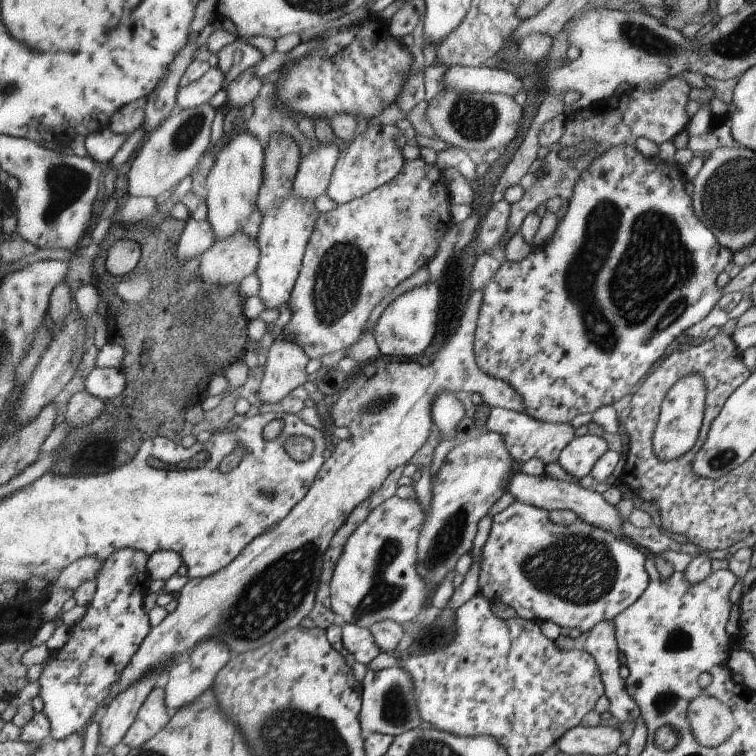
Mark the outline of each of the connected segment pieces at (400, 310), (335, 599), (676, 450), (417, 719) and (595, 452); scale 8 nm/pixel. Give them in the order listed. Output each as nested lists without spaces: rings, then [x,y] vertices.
[[[427,282],[420,287],[398,296],[389,304],[373,329],[373,335],[382,356],[396,356],[411,360],[422,352],[430,350],[434,334],[436,334],[436,316],[440,304],[440,289],[438,283]]]
[[[394,494],[373,508],[364,522],[351,532],[329,582],[331,609],[340,623],[370,628],[373,624],[393,617],[397,623],[406,624],[420,614],[428,596],[432,596],[427,580],[420,576],[417,569],[418,539],[424,521],[425,512],[416,499],[401,499]]]
[[[686,375],[674,383],[663,398],[657,427],[653,432],[653,453],[664,462],[684,456],[696,444],[706,406],[706,387],[700,375]]]
[[[398,664],[379,671],[367,670],[361,682],[359,719],[363,732],[386,733],[393,737],[418,727],[423,720],[417,707],[417,698],[415,697],[415,686],[412,677]]]
[[[576,435],[559,454],[559,464],[566,472],[582,478],[591,472],[598,459],[608,450],[606,440],[598,435]]]

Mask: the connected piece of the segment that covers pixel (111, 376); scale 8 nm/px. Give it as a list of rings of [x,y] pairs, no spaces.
[[[96,367],[85,381],[85,391],[101,398],[112,398],[124,390],[126,379],[122,368]]]

